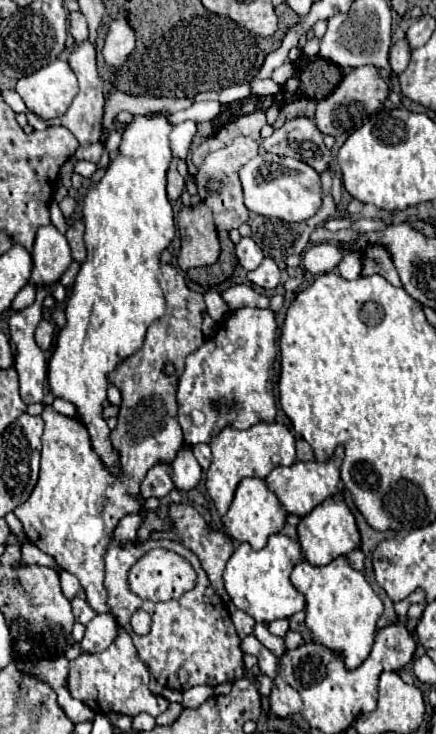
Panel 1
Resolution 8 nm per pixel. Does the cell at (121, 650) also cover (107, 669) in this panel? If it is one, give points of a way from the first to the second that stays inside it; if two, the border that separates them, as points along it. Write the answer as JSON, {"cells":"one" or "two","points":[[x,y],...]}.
{"cells":"one","points":[[120,658]]}

